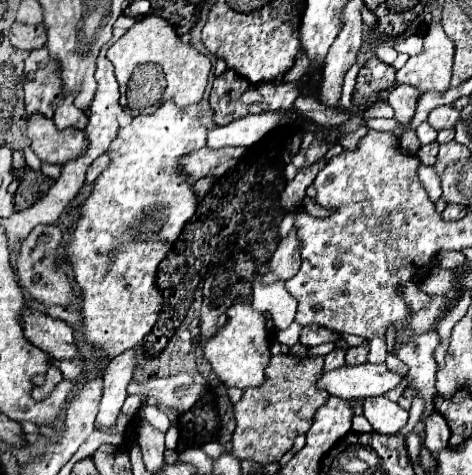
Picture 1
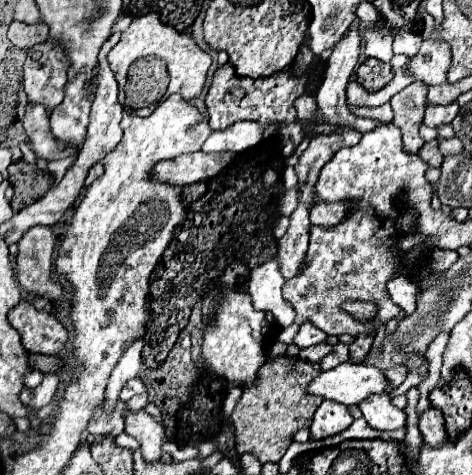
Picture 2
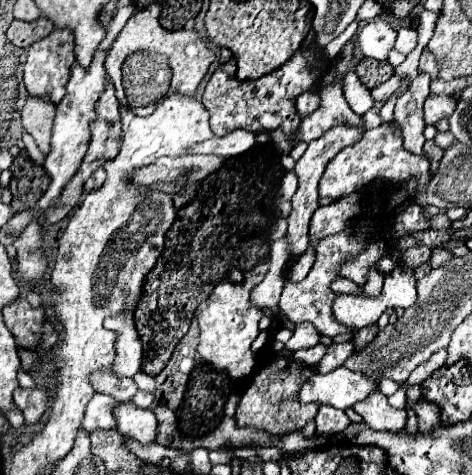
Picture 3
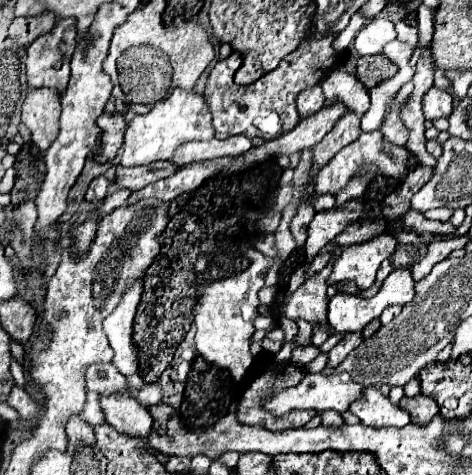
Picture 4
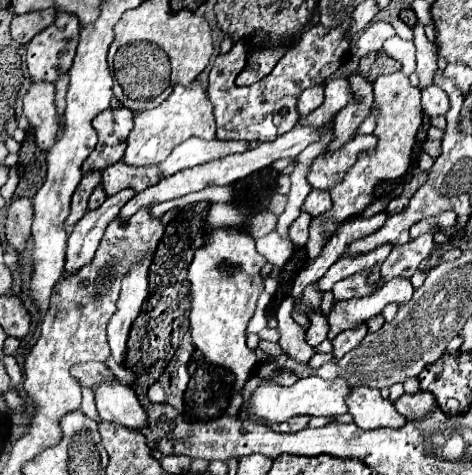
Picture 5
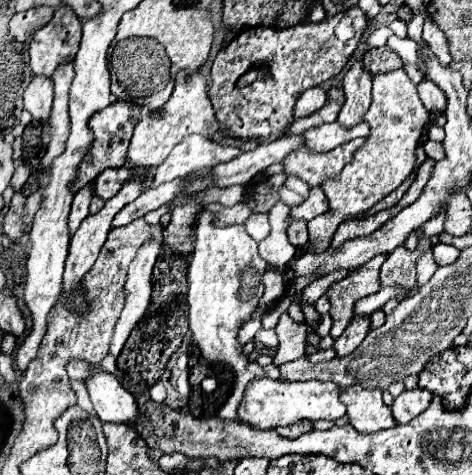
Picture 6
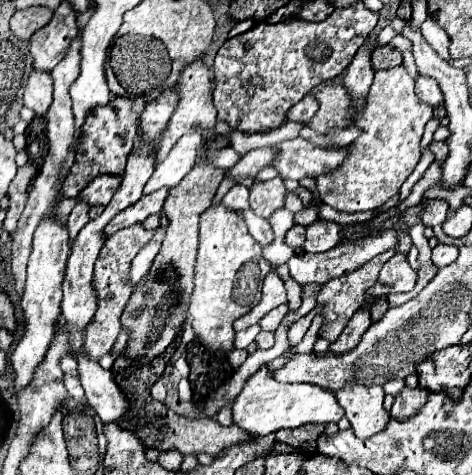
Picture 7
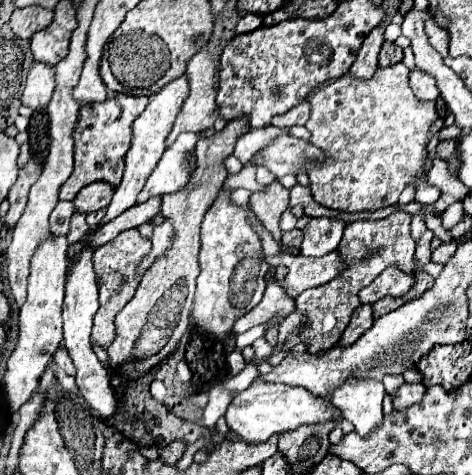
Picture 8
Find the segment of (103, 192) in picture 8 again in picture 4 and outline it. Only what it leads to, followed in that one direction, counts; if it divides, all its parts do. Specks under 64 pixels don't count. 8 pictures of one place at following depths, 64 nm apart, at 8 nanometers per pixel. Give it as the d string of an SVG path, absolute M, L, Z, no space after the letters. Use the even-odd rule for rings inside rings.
M152 162L148 166L134 166L134 168L126 168L122 164L114 164L114 184L120 188L128 188L128 190L142 190L148 184L154 184L162 178L168 178L176 172L178 168L172 168L172 164L168 162Z

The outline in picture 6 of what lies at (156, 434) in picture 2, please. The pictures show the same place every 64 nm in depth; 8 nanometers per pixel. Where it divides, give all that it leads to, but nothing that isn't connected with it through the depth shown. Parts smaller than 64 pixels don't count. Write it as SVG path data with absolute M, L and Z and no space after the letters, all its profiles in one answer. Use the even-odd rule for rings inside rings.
M94 370L86 378L86 388L94 410L102 422L130 422L136 420L138 408L134 396L118 382L118 378L104 370Z

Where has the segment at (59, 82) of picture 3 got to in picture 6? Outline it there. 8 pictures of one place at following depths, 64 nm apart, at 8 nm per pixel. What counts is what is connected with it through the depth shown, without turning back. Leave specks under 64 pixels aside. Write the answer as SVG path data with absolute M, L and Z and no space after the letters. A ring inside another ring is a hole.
M60 6L52 20L40 28L30 42L30 68L38 76L52 76L60 62L78 52L82 24L70 6Z

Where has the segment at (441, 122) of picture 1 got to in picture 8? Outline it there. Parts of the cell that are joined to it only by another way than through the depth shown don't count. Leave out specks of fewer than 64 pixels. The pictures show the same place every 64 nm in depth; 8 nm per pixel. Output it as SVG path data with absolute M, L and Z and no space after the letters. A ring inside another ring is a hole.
M414 68L410 72L410 88L412 92L420 98L420 100L438 100L438 88L436 88L436 82L432 76L428 76L426 72Z

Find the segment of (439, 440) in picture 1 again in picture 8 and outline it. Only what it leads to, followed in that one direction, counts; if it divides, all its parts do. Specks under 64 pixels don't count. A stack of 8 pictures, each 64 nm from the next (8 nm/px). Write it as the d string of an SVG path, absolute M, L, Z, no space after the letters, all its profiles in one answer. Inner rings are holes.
M404 382L390 396L392 396L394 408L400 410L400 408L408 408L408 406L420 402L422 396L424 396L424 392L426 392L426 386L424 384L408 384L408 382Z

